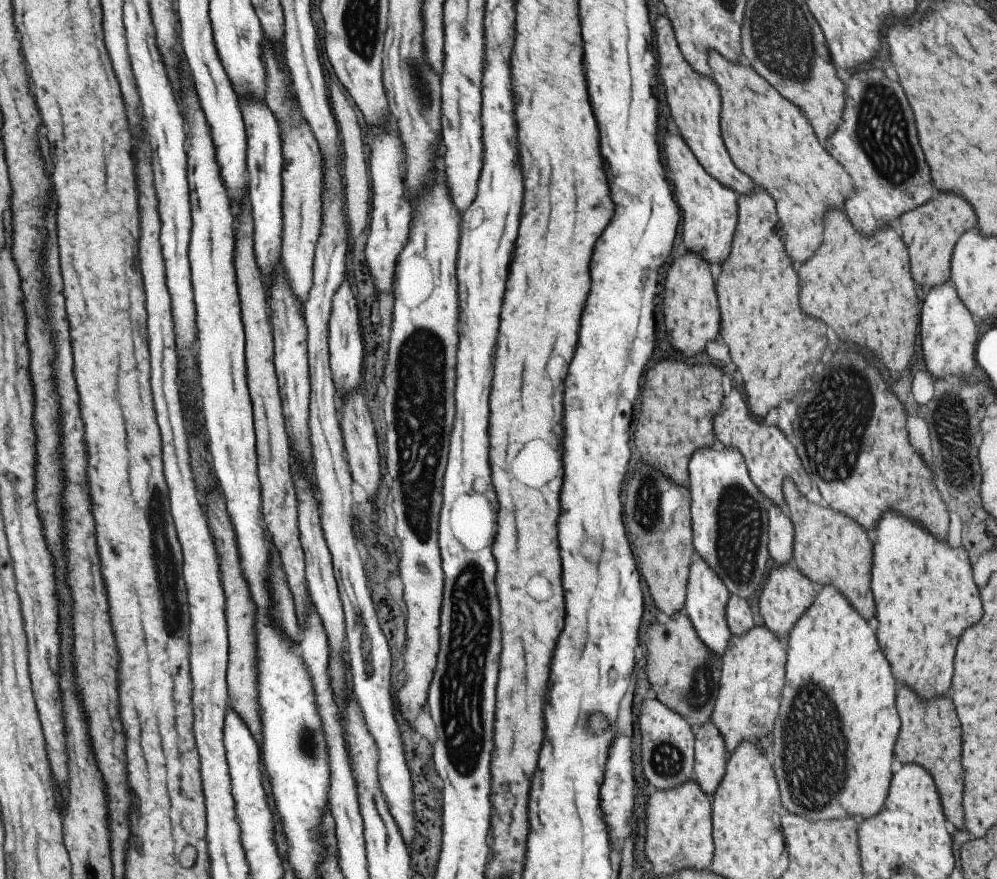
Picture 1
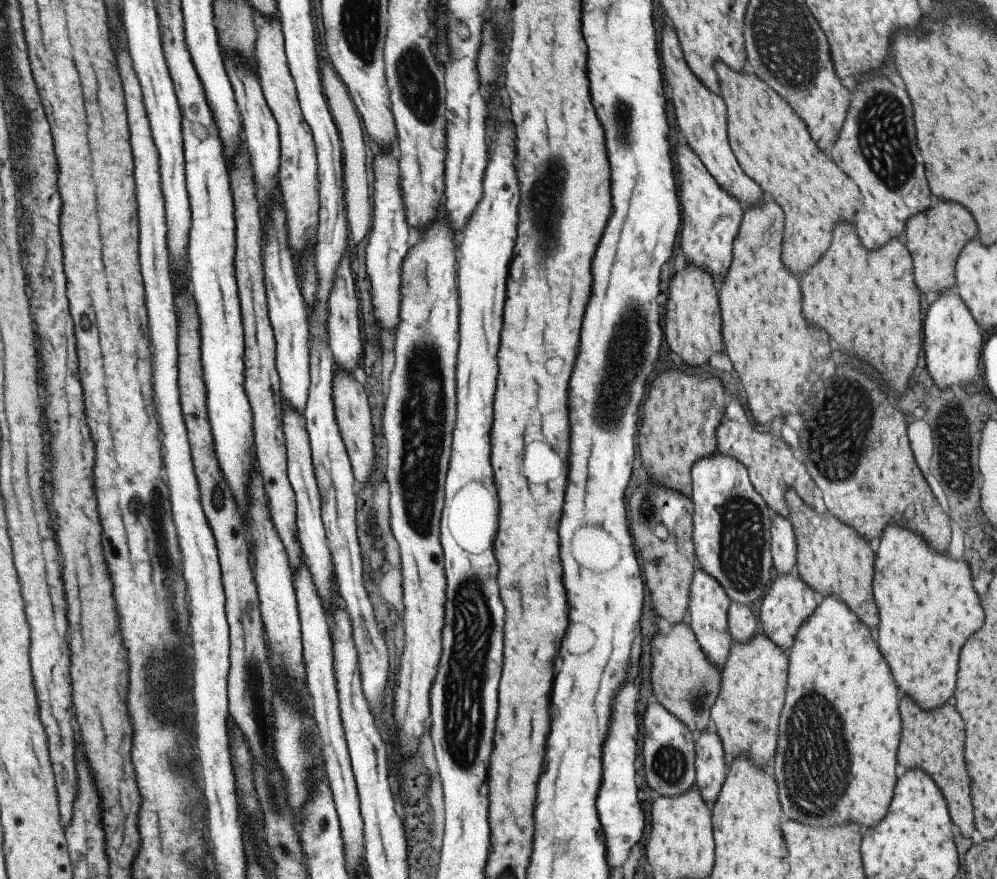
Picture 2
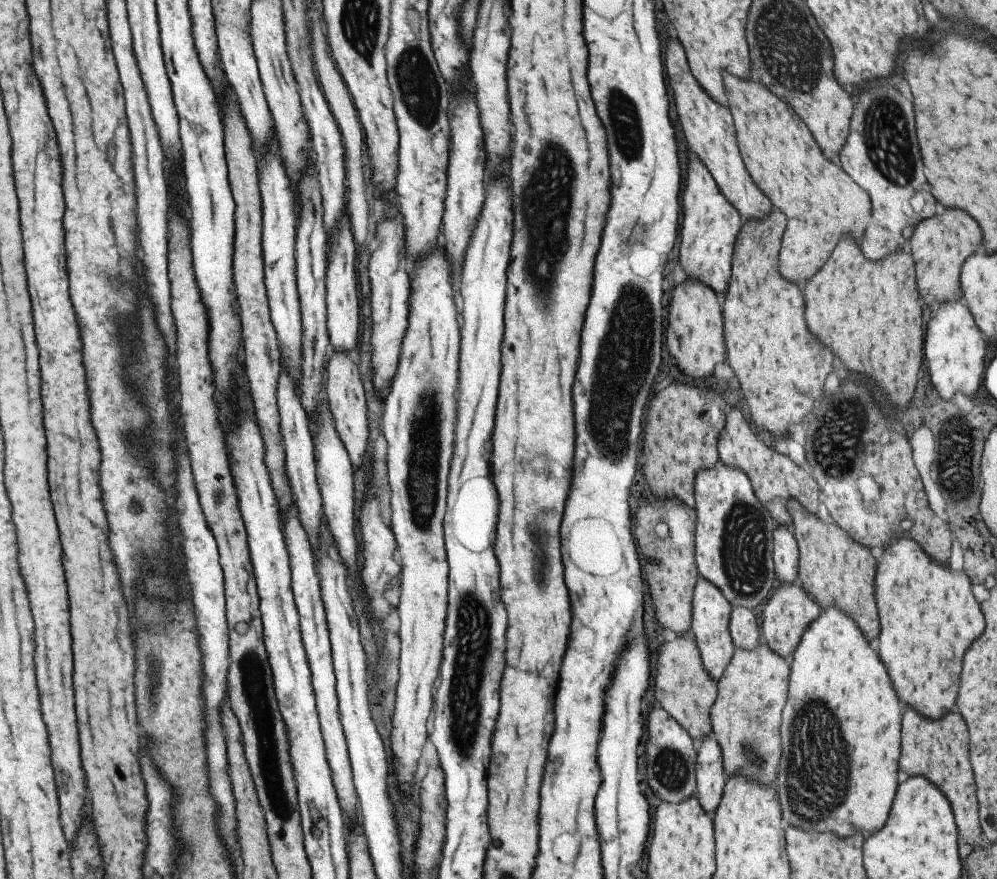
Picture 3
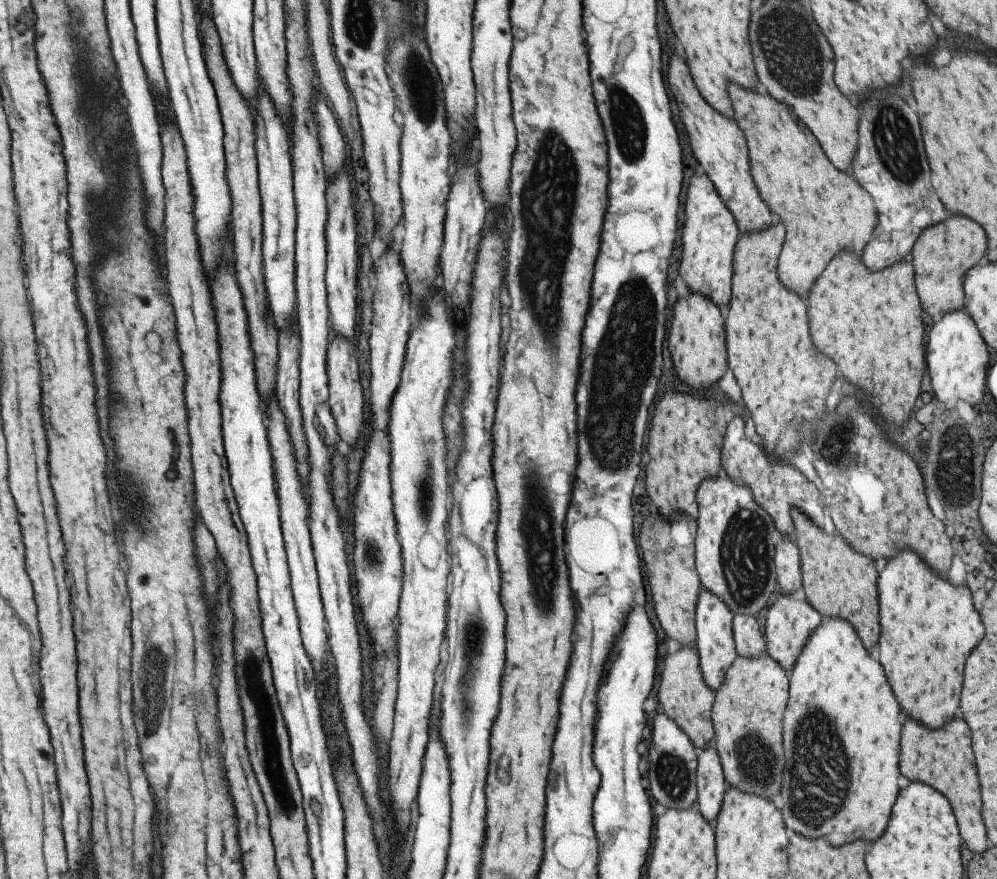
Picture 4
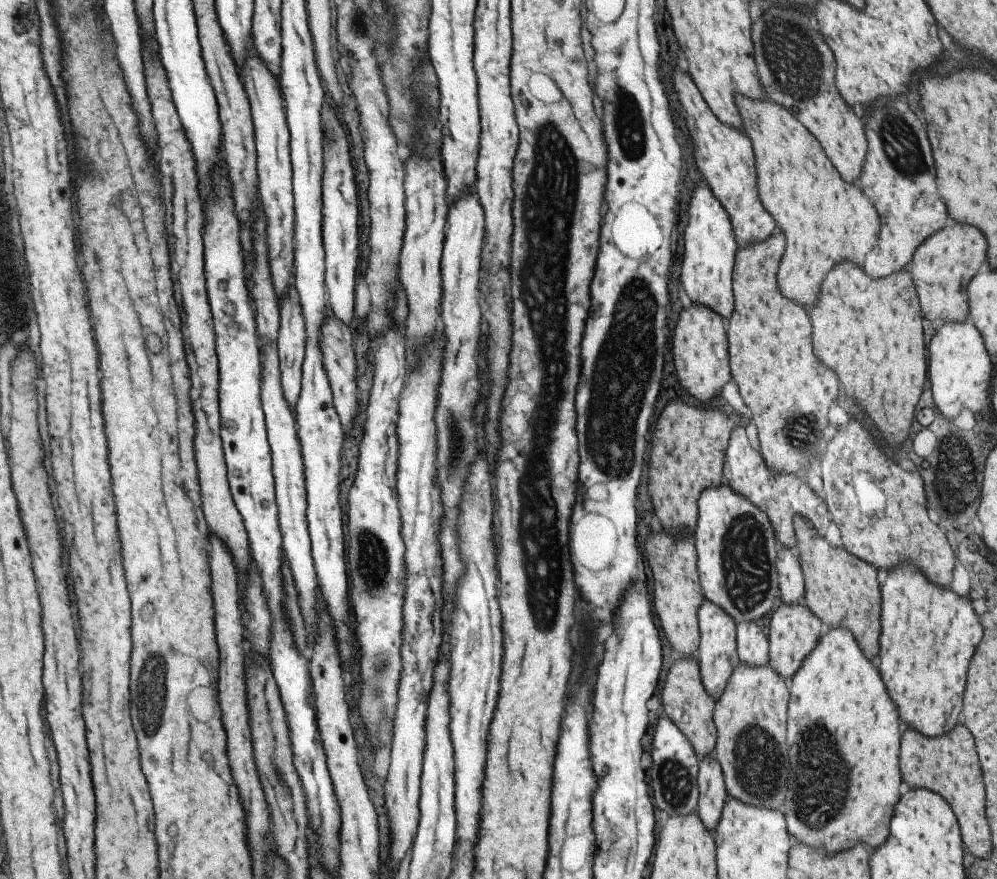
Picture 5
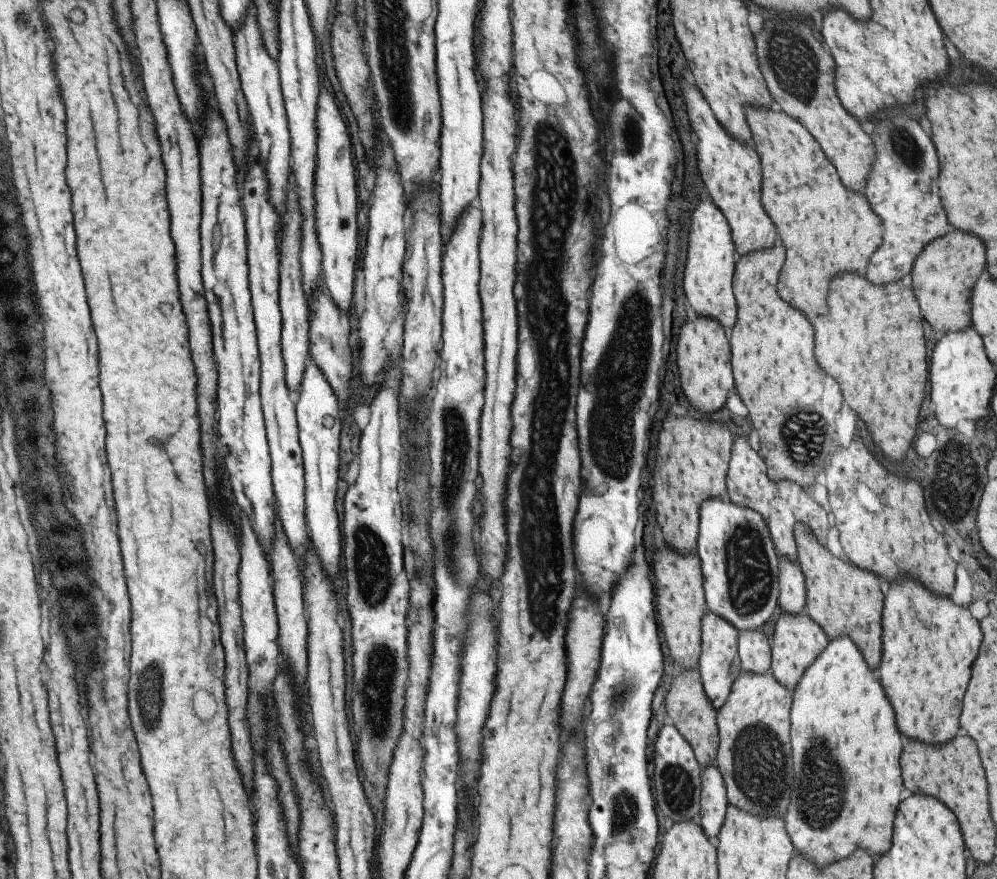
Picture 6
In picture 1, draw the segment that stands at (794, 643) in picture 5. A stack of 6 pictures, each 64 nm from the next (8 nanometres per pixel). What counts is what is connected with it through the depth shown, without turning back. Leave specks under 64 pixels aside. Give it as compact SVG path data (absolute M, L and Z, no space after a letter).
M791 562L787 566L777 566L772 563L769 576L762 586L761 594L759 594L759 603L757 612L763 620L763 626L784 644L789 636L789 630L793 628L793 624L797 622L797 618L801 614L805 614L805 610L811 606L811 602L815 598L818 587L805 578L800 570Z

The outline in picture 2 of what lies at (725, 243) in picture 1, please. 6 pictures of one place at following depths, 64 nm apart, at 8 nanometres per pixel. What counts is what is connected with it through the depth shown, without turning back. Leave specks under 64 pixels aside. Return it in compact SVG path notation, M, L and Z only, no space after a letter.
M681 141L671 151L673 167L677 166L675 184L681 208L681 246L685 262L696 265L709 274L725 274L732 259L732 242L743 216L739 202L717 183L697 156Z

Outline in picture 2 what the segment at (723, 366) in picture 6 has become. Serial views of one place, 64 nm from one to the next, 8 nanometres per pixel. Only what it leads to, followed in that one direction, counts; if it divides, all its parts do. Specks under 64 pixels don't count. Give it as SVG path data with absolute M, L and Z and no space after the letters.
M686 263L674 273L669 282L669 296L662 309L661 330L667 346L689 366L701 366L708 362L711 352L721 352L719 334L719 306L717 292L711 276L696 265Z

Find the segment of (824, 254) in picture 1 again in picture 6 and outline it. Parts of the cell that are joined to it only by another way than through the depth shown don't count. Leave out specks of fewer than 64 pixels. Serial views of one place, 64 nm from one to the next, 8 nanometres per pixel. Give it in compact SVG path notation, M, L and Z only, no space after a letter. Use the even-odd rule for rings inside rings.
M853 272L837 274L829 280L829 294L827 294L827 310L823 316L815 318L813 332L815 332L815 362L837 380L841 386L843 400L847 406L857 412L857 416L867 424L875 446L889 456L889 460L901 460L909 450L909 444L915 434L919 404L923 400L925 380L927 380L928 362L925 362L925 340L921 332L921 316L913 292L909 288L910 275L903 276L885 286L873 286L865 278ZM847 334L847 356L843 350L843 340Z

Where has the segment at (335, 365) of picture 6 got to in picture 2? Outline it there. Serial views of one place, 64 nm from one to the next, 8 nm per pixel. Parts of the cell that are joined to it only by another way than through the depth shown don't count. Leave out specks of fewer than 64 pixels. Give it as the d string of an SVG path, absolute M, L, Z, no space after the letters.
M334 366L332 400L335 421L350 463L353 479L361 485L368 481L372 483L375 479L373 476L371 477L371 470L375 464L373 428L366 393L361 386L359 375L343 373Z

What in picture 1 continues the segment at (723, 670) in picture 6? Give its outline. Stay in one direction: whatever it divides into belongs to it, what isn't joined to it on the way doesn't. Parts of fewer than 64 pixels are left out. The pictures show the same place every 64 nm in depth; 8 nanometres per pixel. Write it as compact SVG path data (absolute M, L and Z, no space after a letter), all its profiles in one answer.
M695 554L691 564L689 564L683 612L689 617L699 642L705 644L715 656L721 656L725 652L727 642L731 638L725 620L725 605L727 604L728 595L727 589L723 586L723 582L717 574Z

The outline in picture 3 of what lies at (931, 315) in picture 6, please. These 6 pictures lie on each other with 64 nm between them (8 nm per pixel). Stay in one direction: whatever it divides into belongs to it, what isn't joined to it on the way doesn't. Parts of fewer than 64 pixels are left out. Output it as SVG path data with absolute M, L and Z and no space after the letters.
M955 208L944 209L941 214L921 220L909 238L909 252L914 264L914 276L917 292L922 304L933 310L944 302L962 301L959 284L961 264L975 254L973 250L981 244L981 232L977 222L965 212Z

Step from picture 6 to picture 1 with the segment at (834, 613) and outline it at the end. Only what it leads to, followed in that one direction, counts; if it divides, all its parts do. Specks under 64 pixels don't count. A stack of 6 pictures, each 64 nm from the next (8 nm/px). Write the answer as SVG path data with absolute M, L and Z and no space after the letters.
M807 499L799 500L795 516L788 516L792 524L792 563L805 578L822 586L836 586L839 594L863 616L873 616L873 600L869 590L869 568L871 568L871 542L865 530L849 516L831 510L827 505L815 506Z

